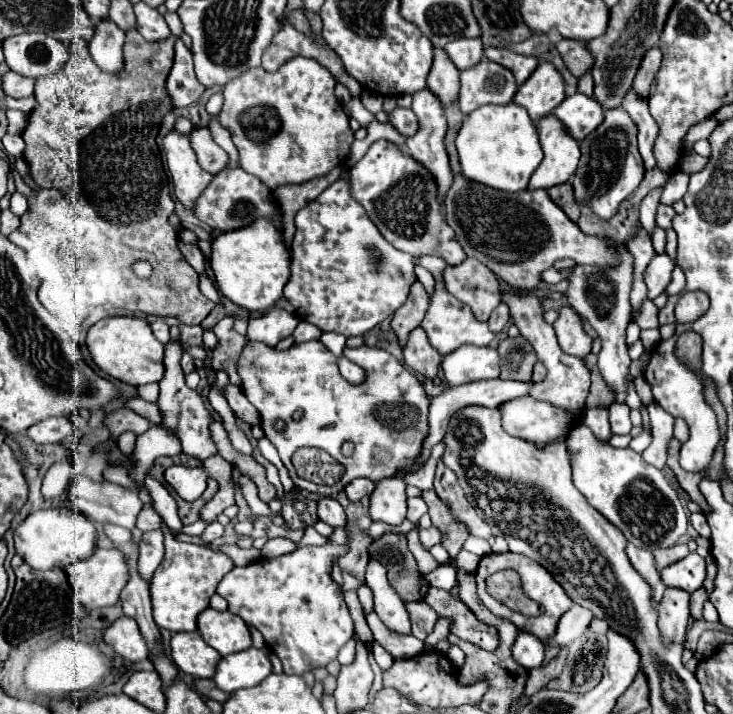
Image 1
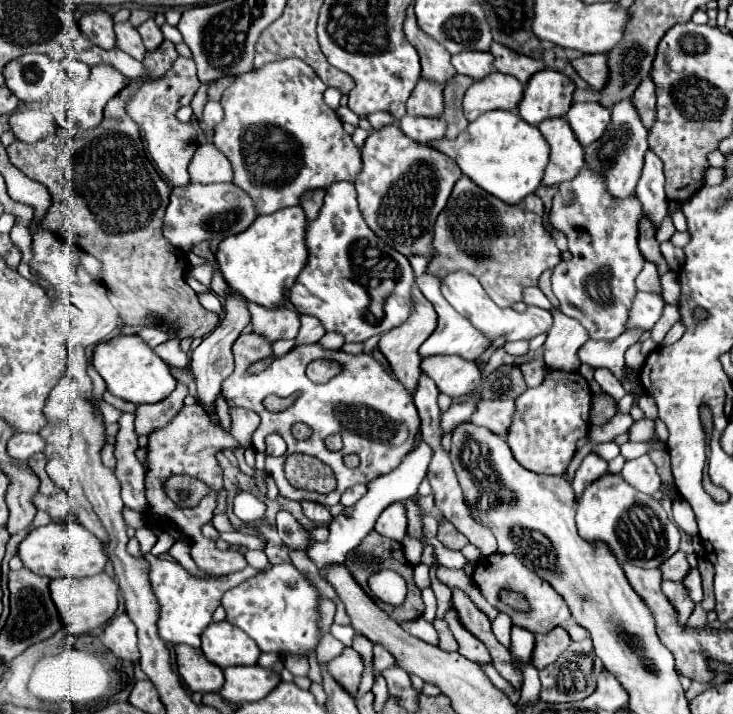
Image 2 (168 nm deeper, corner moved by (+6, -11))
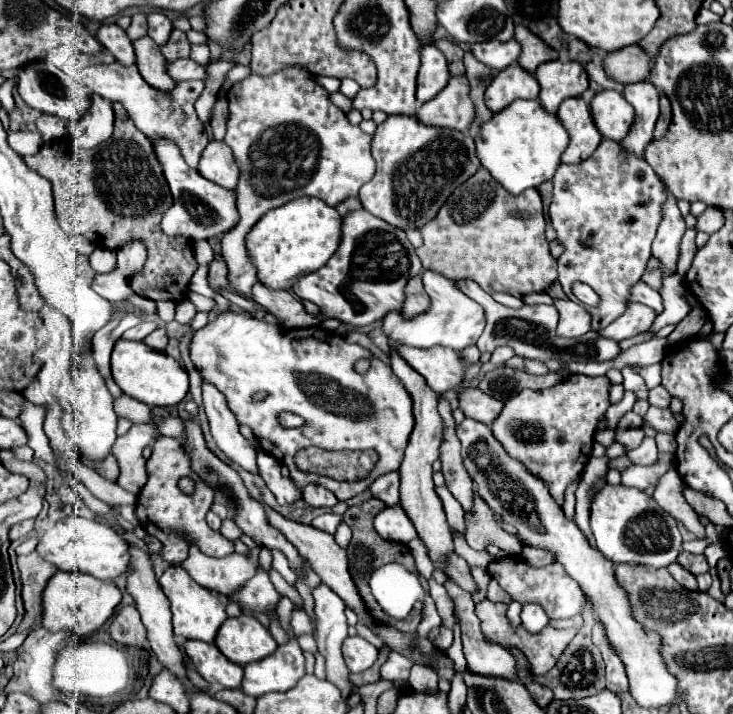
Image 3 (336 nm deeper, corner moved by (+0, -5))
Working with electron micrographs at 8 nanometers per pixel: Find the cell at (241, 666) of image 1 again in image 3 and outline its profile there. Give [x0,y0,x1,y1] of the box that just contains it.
[242,636,304,698]

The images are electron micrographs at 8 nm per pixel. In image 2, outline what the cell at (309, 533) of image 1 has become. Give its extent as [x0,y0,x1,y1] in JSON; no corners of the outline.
[143,553,260,648]

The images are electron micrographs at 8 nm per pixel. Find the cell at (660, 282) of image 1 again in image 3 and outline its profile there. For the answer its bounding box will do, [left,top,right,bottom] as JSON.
[598,304,654,340]

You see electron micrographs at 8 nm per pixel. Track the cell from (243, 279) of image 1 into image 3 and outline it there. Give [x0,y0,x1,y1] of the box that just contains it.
[246,196,342,290]

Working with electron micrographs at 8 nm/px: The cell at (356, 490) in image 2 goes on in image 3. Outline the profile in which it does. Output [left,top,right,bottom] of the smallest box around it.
[370,470,400,506]

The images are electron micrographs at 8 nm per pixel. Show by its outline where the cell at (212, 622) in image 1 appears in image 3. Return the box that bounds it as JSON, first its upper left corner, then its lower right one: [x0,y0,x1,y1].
[216,614,278,666]

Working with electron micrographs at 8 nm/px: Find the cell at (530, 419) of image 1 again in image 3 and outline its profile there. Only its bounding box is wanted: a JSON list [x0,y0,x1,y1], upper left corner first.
[458,388,502,424]

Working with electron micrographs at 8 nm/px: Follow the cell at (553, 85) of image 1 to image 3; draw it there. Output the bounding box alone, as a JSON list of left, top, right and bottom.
[536,60,588,114]

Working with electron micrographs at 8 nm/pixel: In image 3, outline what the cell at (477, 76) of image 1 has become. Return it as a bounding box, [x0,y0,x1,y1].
[484,64,540,112]

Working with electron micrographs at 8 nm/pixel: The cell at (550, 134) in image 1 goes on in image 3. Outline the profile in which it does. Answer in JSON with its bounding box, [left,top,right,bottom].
[558,96,602,164]

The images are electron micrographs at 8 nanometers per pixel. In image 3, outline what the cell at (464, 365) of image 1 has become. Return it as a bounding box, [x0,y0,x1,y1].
[396,346,464,394]

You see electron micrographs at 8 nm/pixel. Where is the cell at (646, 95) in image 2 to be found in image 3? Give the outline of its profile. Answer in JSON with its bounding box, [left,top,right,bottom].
[654,94,672,138]

